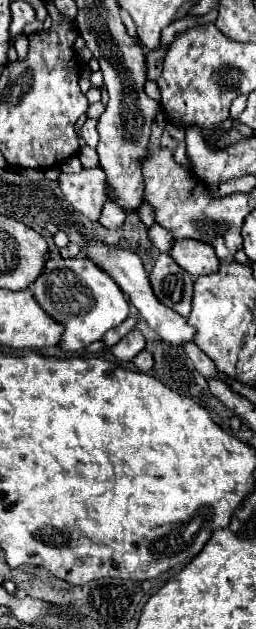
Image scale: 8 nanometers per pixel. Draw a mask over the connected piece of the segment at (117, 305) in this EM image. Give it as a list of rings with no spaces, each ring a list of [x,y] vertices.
[[[51,258],[43,274],[31,286],[41,308],[65,326],[59,346],[65,352],[87,348],[91,342],[101,340],[107,330],[119,326],[129,316],[129,304],[121,288],[109,274],[101,272],[89,258]]]

